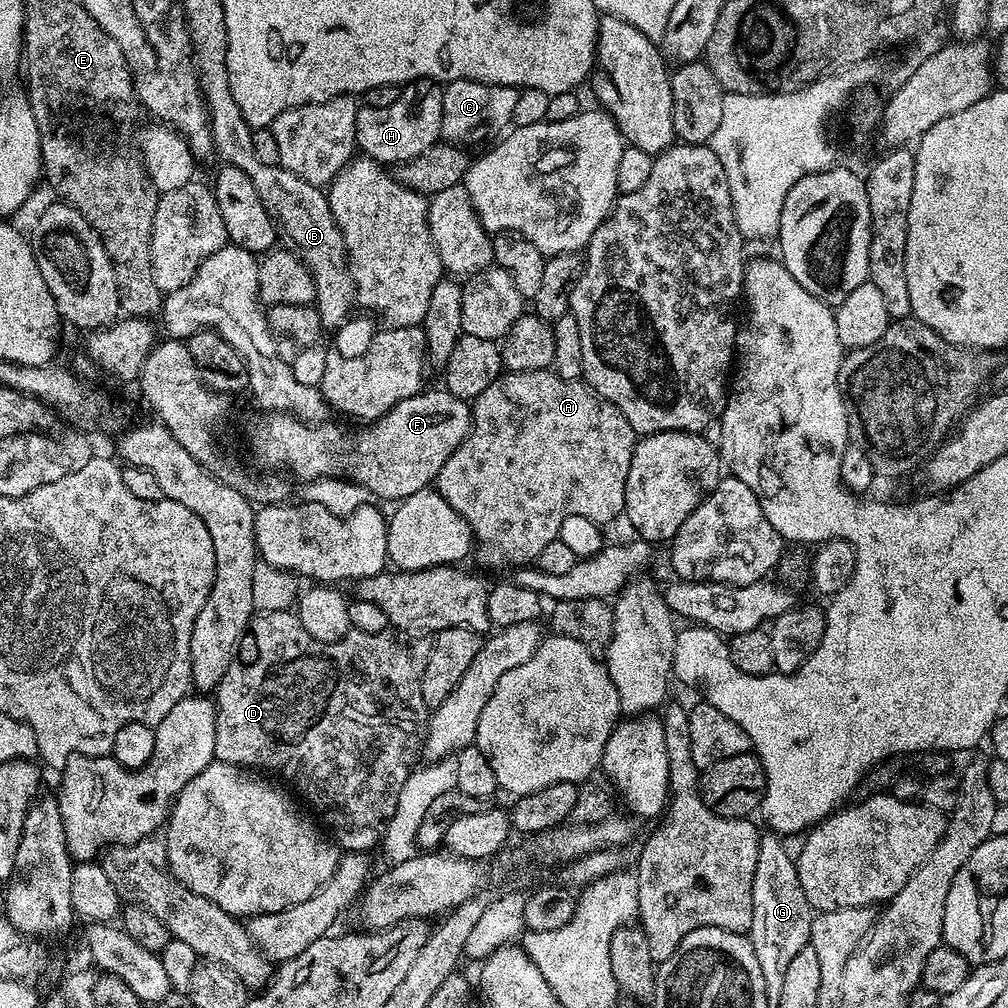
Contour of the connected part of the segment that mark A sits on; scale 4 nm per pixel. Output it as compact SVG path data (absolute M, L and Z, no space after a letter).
M545 370L543 372L510 372L505 371L497 380L490 382L482 394L478 394L470 404L472 410L472 429L468 431L468 437L446 458L446 464L442 470L438 470L434 487L462 518L470 526L475 540L474 560L485 564L488 568L508 568L513 566L528 566L542 554L542 549L549 542L558 539L562 530L562 522L566 518L577 516L578 518L590 518L599 526L607 526L612 519L618 517L624 510L624 499L626 498L626 478L630 474L630 462L638 443L636 431L626 422L626 418L610 402L606 402L598 393L592 391L583 379L567 380L558 378L555 371Z

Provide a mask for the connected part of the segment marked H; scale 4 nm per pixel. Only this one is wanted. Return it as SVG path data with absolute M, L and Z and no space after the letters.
M413 82L401 91L399 98L390 106L357 107L357 149L367 159L375 160L381 166L405 164L410 158L418 158L441 139L443 97L444 93L439 83Z

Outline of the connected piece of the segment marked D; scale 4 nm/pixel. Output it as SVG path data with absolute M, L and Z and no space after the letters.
M295 611L261 612L253 615L244 637L240 640L240 649L236 651L234 662L230 662L230 670L222 674L222 682L216 688L216 730L214 732L214 750L216 760L222 764L235 764L245 770L260 770L277 772L284 776L285 785L293 784L306 799L312 803L312 808L320 812L320 816L336 831L334 840L344 852L371 853L371 848L381 843L390 826L390 818L394 818L394 810L398 806L398 794L406 782L409 772L413 771L418 757L422 752L426 721L430 715L424 707L420 693L420 679L424 670L412 670L410 666L388 666L388 650L386 642L374 640L374 633L362 633L350 630L338 642L318 642L306 634L302 622Z

